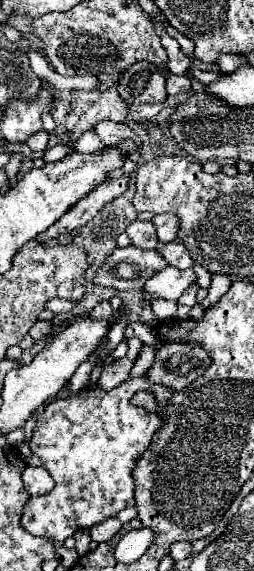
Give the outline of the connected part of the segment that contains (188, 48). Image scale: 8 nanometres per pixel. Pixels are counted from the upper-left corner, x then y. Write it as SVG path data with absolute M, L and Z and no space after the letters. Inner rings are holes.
M165 26L167 30L169 30L169 34L179 42L181 50L186 56L192 56L195 48L195 42L193 40L189 40L187 36L183 36L183 34L179 34L179 32L175 32L175 28L173 26Z

